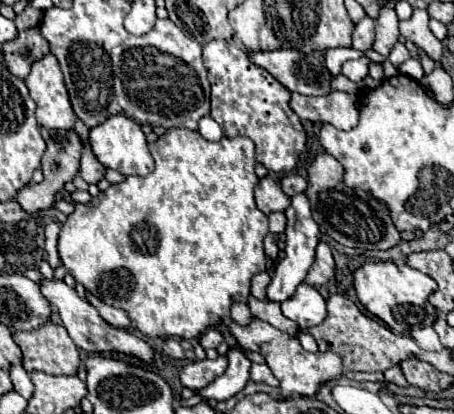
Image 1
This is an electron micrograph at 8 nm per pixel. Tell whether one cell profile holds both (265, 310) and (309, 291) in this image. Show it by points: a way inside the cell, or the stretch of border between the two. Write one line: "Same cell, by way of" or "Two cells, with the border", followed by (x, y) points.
Two cells, with the border (281, 304), (281, 309), (285, 314), (285, 317), (287, 317), (287, 319), (291, 319), (291, 321), (294, 321), (296, 324), (299, 324), (301, 331)

